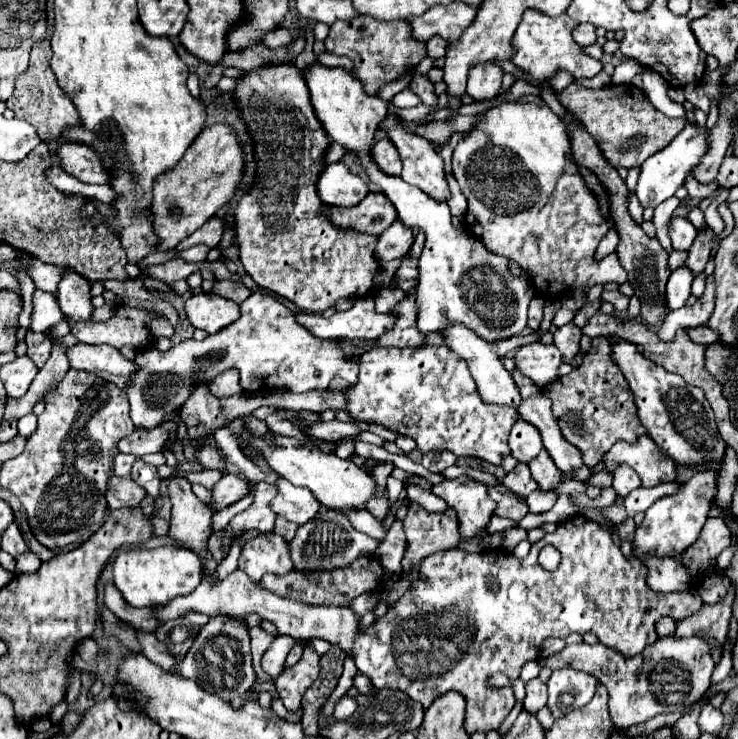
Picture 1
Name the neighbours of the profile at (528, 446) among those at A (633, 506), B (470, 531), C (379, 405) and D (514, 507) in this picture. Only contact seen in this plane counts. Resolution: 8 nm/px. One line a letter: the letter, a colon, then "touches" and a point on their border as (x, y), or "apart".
A: apart
B: apart
C: touches (509, 434)
D: apart

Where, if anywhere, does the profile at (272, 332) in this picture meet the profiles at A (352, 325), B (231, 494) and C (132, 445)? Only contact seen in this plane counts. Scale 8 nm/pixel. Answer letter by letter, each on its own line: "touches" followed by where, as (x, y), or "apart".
A: touches (311, 332)
B: apart
C: touches (150, 430)

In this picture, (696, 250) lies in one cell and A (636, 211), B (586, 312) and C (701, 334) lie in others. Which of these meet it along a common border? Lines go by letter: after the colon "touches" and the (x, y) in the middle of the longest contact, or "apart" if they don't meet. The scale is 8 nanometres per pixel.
A: apart
B: apart
C: apart

